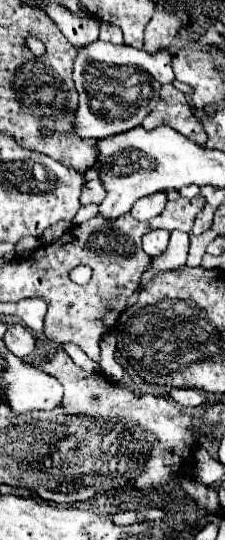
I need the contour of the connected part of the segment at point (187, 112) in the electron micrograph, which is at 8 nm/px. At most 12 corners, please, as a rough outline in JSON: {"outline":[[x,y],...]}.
{"outline":[[172,84],[160,90],[156,108],[142,122],[146,130],[172,126],[196,144],[206,132],[186,94]]}

